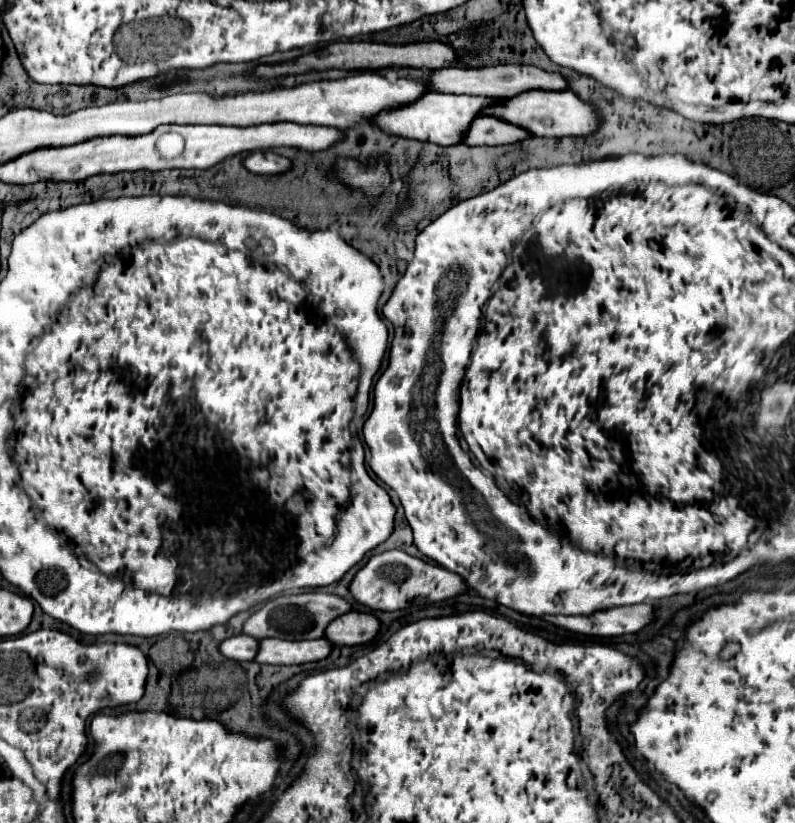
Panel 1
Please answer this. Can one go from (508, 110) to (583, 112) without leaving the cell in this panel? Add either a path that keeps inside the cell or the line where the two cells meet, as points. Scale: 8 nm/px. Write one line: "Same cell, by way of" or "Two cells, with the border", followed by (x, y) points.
Same cell, by way of (557, 117)

